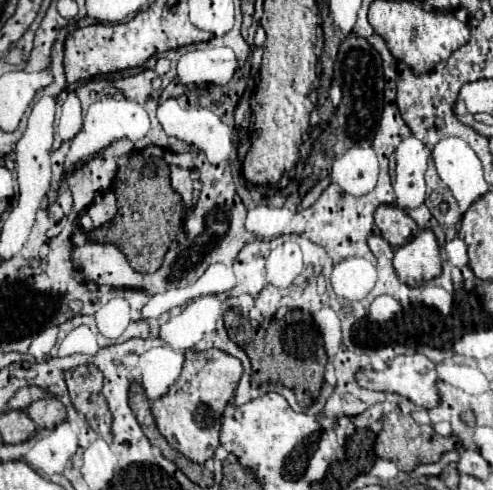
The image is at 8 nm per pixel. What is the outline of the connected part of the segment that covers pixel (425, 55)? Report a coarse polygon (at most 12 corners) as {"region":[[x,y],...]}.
{"region":[[374,1],[368,21],[416,75],[470,39],[452,13]]}

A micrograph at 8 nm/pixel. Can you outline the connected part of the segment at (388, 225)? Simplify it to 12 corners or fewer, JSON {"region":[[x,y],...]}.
{"region":[[380,205],[374,221],[392,247],[418,235],[416,221],[404,209]]}

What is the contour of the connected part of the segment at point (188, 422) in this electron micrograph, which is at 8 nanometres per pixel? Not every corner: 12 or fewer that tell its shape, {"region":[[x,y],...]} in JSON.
{"region":[[186,351],[182,375],[152,403],[158,431],[202,465],[242,363]]}

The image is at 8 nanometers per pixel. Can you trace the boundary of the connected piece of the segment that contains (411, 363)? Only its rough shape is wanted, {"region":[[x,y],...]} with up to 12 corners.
{"region":[[422,353],[398,355],[360,385],[398,393],[418,407],[440,403],[436,365]]}

